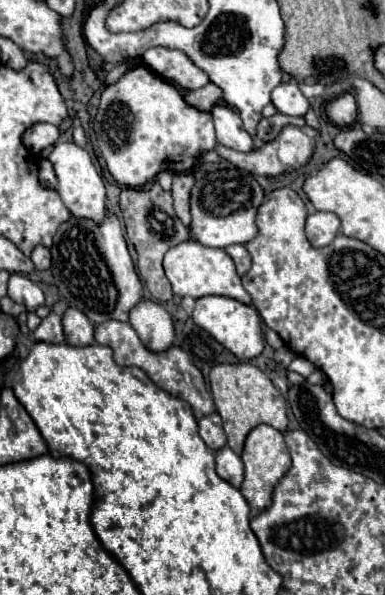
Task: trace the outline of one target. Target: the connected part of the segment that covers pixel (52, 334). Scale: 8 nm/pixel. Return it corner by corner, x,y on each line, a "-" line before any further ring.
59,301
49,317
45,317
41,321
41,325
33,331
33,339
35,341
45,341
45,343
63,343
65,335
63,335
63,327
61,327
61,315
67,309
67,305
63,301

